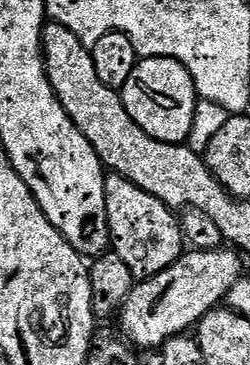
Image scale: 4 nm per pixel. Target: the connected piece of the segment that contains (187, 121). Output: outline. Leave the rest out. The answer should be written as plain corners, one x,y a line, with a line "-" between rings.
141,58
122,88
122,98
130,117
150,137
163,143
189,142
188,134
196,123
196,82
176,59

